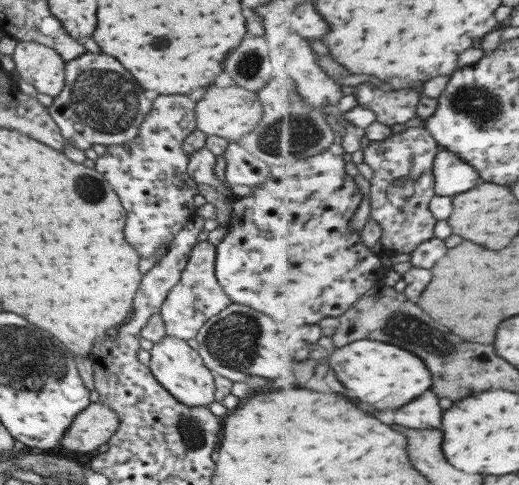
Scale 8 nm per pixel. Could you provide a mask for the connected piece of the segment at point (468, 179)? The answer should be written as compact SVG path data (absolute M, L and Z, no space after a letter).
M441 149L435 162L435 169L438 196L455 197L485 183L482 174L473 164L450 149Z

